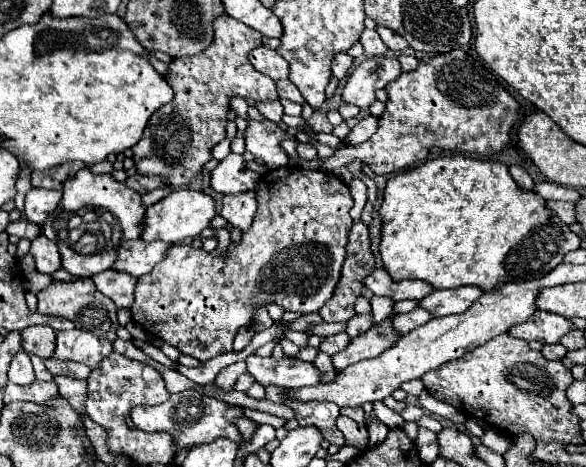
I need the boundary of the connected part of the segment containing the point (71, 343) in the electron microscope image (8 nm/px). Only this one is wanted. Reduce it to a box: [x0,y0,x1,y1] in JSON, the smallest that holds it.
[54,330,112,368]

